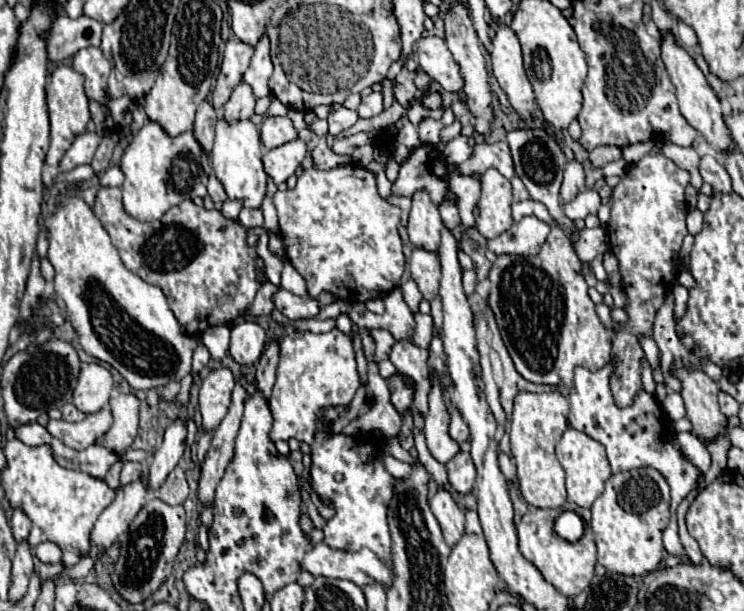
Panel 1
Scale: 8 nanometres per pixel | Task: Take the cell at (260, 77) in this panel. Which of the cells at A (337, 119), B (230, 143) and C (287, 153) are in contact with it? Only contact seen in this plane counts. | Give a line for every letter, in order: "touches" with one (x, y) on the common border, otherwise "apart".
A: apart
B: apart
C: apart

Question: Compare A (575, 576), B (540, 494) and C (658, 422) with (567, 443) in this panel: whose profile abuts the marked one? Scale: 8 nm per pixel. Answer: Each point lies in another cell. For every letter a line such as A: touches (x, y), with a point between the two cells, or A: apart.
A: touches (578, 505)
B: touches (559, 461)
C: touches (597, 441)

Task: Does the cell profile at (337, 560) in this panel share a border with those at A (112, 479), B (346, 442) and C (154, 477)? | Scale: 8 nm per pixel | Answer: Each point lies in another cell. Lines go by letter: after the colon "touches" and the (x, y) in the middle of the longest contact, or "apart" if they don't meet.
A: apart
B: touches (356, 551)
C: apart

